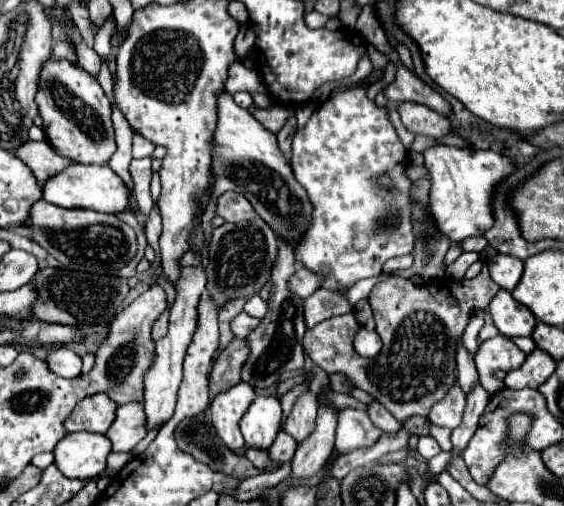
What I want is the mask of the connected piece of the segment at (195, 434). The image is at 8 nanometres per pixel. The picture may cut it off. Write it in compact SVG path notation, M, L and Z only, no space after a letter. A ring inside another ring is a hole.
M210 409L202 411L200 417L202 419L194 417L186 425L178 425L174 433L178 447L184 453L192 455L196 461L206 463L212 471L220 471L234 479L246 479L252 473L254 465L222 443L212 425Z

